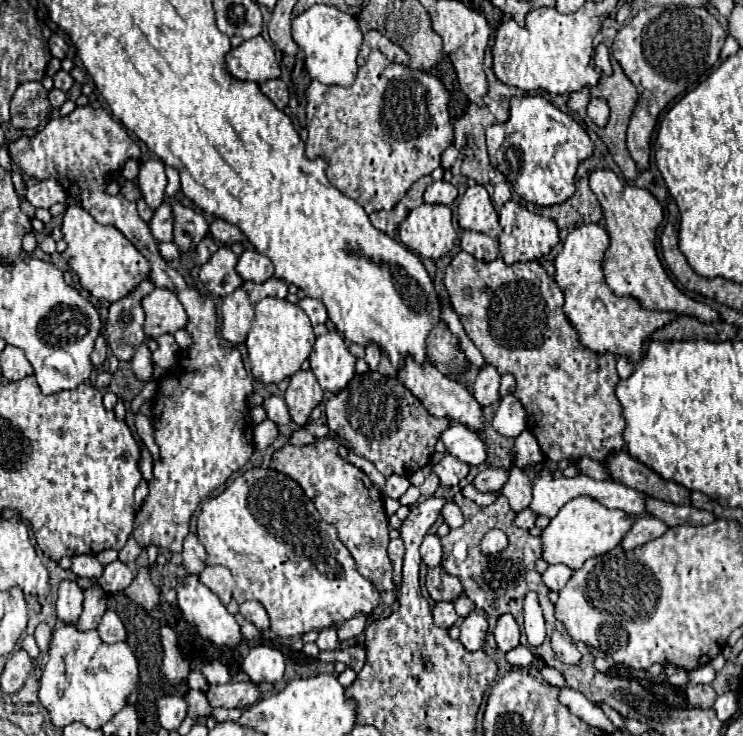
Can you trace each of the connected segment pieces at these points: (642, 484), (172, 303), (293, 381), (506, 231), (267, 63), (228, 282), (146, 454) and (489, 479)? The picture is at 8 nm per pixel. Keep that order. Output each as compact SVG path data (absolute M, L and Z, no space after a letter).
M620 450L618 454L610 454L604 464L616 482L622 482L646 496L652 496L664 502L672 502L672 504L690 504L688 488L676 482L664 480L662 476L658 476L654 470L650 470L642 462L634 460L624 450Z
M154 288L148 296L144 296L142 310L146 316L144 332L148 338L174 334L188 322L184 306L176 298L176 294L166 288Z
M310 370L296 372L290 378L290 384L284 392L284 400L286 400L292 420L298 426L304 426L308 422L312 408L320 404L322 396L324 396L324 392L322 392L316 376Z
M506 202L500 210L500 256L506 264L514 264L514 262L528 262L528 260L540 260L542 256L546 256L558 242L558 228L554 224L554 220L528 212L524 206L516 204L516 202Z
M262 36L232 48L226 56L226 68L234 78L252 80L258 84L280 78L280 66L276 62L274 48Z
M222 246L202 268L200 268L200 280L208 288L210 294L214 296L228 296L234 292L238 286L242 286L242 278L234 270L238 258L236 254L228 248Z
M141 444L141 455L140 455L140 462L139 462L139 468L142 472L143 478L146 480L146 482L149 482L153 478L153 460L151 457L150 452L148 449Z
M486 468L478 472L478 476L472 480L478 492L496 492L500 490L508 480L506 468Z

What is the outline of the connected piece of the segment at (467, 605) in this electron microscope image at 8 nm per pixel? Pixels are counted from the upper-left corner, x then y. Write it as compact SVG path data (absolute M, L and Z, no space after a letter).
M462 594L462 596L458 596L458 600L454 600L454 610L456 610L456 614L458 614L460 618L466 618L468 612L474 610L474 604Z

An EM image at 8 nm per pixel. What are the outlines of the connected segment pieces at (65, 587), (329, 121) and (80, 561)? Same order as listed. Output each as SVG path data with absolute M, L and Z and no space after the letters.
M64 580L60 584L60 590L58 590L58 602L56 602L56 612L58 612L58 618L66 624L70 622L76 622L80 612L82 612L82 602L84 602L84 592L82 588L72 582L72 580Z
M374 50L366 64L358 70L356 82L350 88L324 86L318 80L306 90L308 106L308 140L306 156L324 158L328 162L326 176L342 194L354 198L368 214L376 210L392 210L408 192L408 188L422 176L440 166L442 152L452 144L454 128L448 112L448 92L436 76L422 70L410 70L404 64L394 64Z
M76 556L72 558L72 572L76 576L98 578L102 574L102 564L96 560L96 556Z

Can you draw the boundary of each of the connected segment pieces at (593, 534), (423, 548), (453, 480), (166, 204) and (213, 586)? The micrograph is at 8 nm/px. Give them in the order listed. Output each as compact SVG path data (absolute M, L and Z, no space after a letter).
M580 496L564 504L560 512L550 520L550 524L542 530L542 558L548 564L566 564L572 570L578 570L588 558L602 556L616 548L622 536L630 530L632 520L622 510L610 510L588 496Z
M426 534L420 544L420 556L428 568L436 568L442 562L442 546L436 534Z
M444 454L444 458L434 466L434 472L440 478L442 486L458 486L460 480L466 478L468 470L470 468L464 462L460 462L458 458L450 454Z
M164 200L160 208L154 212L154 218L150 222L150 230L158 242L170 242L172 240L172 208L170 200Z
M206 566L200 574L200 582L208 586L220 598L222 604L228 604L232 600L234 578L226 566Z

